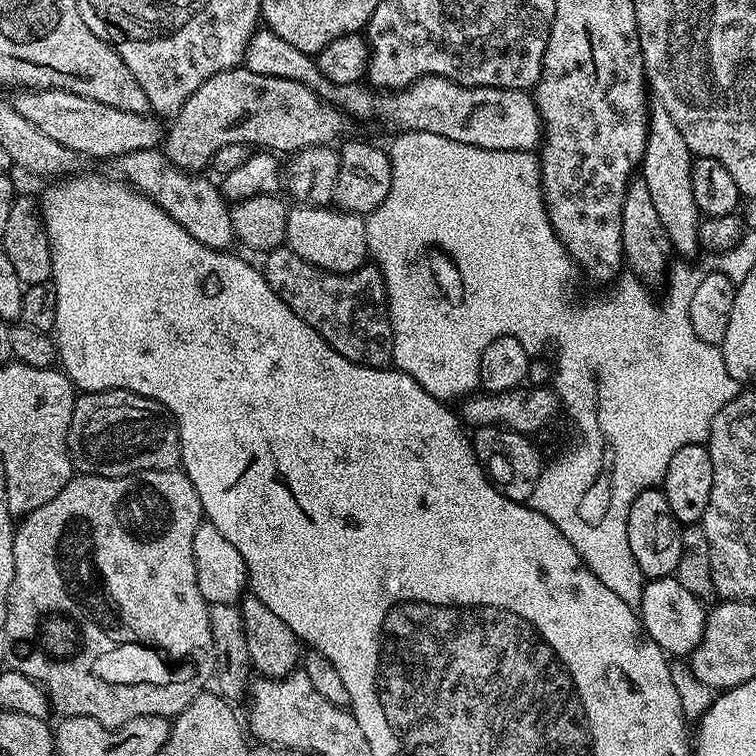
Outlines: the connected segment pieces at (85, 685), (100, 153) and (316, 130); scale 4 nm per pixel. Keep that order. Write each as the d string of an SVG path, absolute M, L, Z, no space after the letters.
M173 470L170 472L134 472L131 476L85 476L83 474L73 475L72 481L68 483L64 489L54 498L50 498L50 502L46 502L46 506L38 506L38 510L34 510L29 516L23 517L15 525L14 535L12 537L12 549L14 550L14 578L12 579L12 589L8 592L8 609L6 610L6 622L2 626L4 632L4 656L8 659L7 667L14 672L26 674L26 678L36 681L45 692L48 693L48 702L53 709L60 711L61 717L66 716L85 716L86 718L94 718L98 722L102 722L102 726L110 726L116 728L120 724L130 722L134 718L142 718L143 716L167 716L174 718L182 710L186 710L186 706L190 706L190 702L199 692L205 691L204 684L213 679L215 668L216 650L214 639L211 638L210 618L208 617L209 603L202 598L202 590L198 590L198 578L194 570L194 533L198 531L198 526L205 519L204 507L198 498L198 490L194 490L194 486L190 482L190 478L182 470Z
M61 88L20 90L15 95L16 109L22 114L22 118L26 118L26 122L34 122L34 126L42 130L46 138L54 138L54 142L68 148L80 158L119 158L138 150L156 148L162 140L161 121L148 112L118 110L114 106L106 106L106 102L94 102L94 98L82 98L82 94L74 94Z
M243 66L231 68L222 74L214 74L214 78L206 78L206 82L202 82L202 86L198 86L198 90L194 90L194 94L186 98L186 106L182 106L180 113L171 117L169 124L172 125L169 128L167 125L166 135L162 140L162 151L174 166L184 172L200 174L211 165L214 154L218 154L222 146L230 146L230 142L242 142L260 150L271 150L276 154L291 154L323 144L335 145L345 135L343 132L346 116L337 105L325 97L324 101L320 95L319 91L307 88L301 80L274 78L261 72L251 72Z

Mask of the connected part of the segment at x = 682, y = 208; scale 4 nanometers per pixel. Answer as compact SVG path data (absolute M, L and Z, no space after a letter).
M659 102L653 103L648 113L642 178L646 182L646 190L650 190L650 199L658 209L658 219L666 230L671 251L677 252L680 258L692 258L695 252L701 251L698 230L702 217L698 202L694 202L694 186L690 183L693 159L692 151L686 146L686 138L682 138L666 106Z

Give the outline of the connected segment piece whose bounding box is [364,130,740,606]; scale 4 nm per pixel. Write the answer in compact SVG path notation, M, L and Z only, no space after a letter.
M404 130L390 147L392 157L392 181L390 182L390 194L374 211L369 212L364 225L366 226L366 238L368 239L368 254L371 263L380 269L384 275L384 294L388 298L388 317L392 323L392 364L397 372L410 374L414 382L422 386L434 398L445 402L452 402L455 396L467 398L480 388L480 363L482 354L494 338L513 336L522 342L522 350L528 352L529 357L536 358L539 352L549 348L552 351L551 363L554 365L554 375L551 377L551 387L555 388L560 397L561 405L576 419L576 432L580 440L576 440L552 465L541 467L538 486L534 486L530 506L538 510L538 514L546 514L562 534L566 534L566 542L578 550L583 558L584 565L602 582L609 590L614 590L622 602L636 606L639 605L646 577L642 570L638 570L638 562L634 562L634 554L630 554L630 538L626 538L626 526L630 518L630 506L642 490L660 488L666 478L666 466L670 466L670 458L682 446L707 443L710 426L718 410L732 401L740 391L740 385L728 382L729 371L726 370L725 359L722 358L720 349L715 344L704 343L696 334L690 324L689 308L690 298L694 290L698 290L698 282L702 282L704 272L696 269L692 262L676 262L671 265L666 277L668 293L660 300L652 304L652 296L649 285L643 280L631 275L624 274L615 281L613 290L609 296L596 296L581 306L576 301L576 276L578 277L577 265L573 264L572 257L565 250L563 242L556 236L552 223L548 217L548 211L544 205L544 188L540 184L540 161L532 152L515 152L514 150L486 150L476 144L463 144L454 142L451 136L442 134L430 134L429 132L413 132Z

